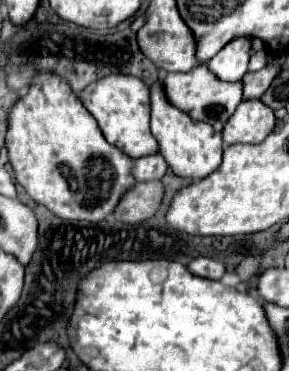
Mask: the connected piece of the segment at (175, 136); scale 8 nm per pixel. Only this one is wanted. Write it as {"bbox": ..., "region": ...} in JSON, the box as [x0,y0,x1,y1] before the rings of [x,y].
{"bbox":[151,81,223,179],"region":[[[161,81],[151,85],[151,133],[159,141],[159,153],[165,157],[169,167],[181,177],[203,179],[205,175],[213,173],[221,163],[223,153],[221,137],[213,133],[213,127],[209,123],[193,121],[191,117],[187,117],[183,109],[169,105],[169,101],[165,101]]]}

